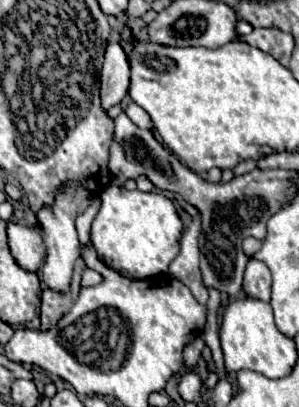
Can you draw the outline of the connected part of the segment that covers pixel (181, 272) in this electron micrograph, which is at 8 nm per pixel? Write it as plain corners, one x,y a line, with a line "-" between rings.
196,216
192,220
192,224
182,234
180,252
170,264
170,276
180,280
182,284
186,284
200,304
206,304
208,302
208,290
204,288
204,282
200,276
198,236
200,236
200,218

